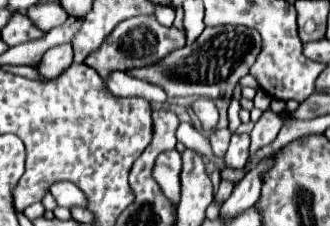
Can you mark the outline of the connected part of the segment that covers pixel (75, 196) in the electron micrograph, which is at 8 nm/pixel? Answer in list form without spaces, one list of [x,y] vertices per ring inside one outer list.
[[[56,183],[56,185],[52,185],[52,195],[54,195],[54,199],[58,201],[58,205],[60,207],[66,207],[66,209],[72,209],[72,207],[82,207],[82,209],[86,209],[86,205],[88,205],[88,199],[86,199],[86,195],[74,185],[74,183]]]

